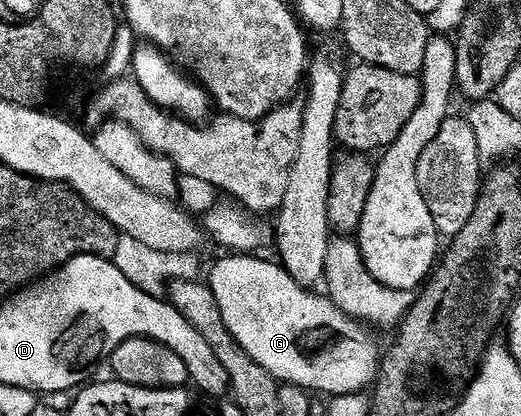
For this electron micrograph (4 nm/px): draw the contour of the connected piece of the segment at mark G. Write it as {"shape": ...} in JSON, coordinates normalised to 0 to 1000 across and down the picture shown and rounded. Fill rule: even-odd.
{"shape":[[[426,613],[418,630],[403,647],[403,671],[399,671],[399,688],[413,712],[415,736],[420,738],[422,757],[428,760],[428,772],[434,779],[436,793],[449,810],[453,825],[464,837],[476,856],[491,875],[505,885],[507,892],[520,899],[534,921],[547,921],[553,925],[572,925],[580,935],[593,940],[603,950],[618,950],[610,945],[633,945],[635,957],[666,954],[672,945],[695,945],[708,938],[716,928],[729,875],[729,839],[726,849],[726,829],[718,822],[718,810],[708,788],[693,772],[681,772],[679,764],[656,752],[641,736],[641,726],[628,719],[624,712],[608,714],[603,700],[589,700],[582,688],[547,663],[537,666],[511,666],[511,637],[503,627],[493,627],[497,620],[488,613]]]}

